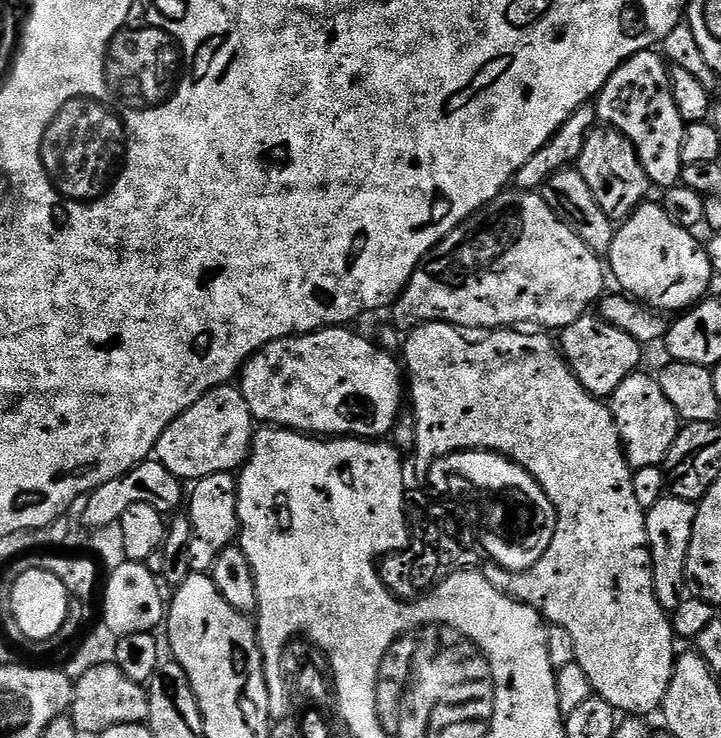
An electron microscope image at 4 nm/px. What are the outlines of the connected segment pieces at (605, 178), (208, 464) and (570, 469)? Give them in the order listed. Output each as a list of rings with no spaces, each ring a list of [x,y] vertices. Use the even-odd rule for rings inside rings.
[[[593,128],[586,138],[586,146],[582,146],[578,171],[582,178],[586,178],[586,186],[590,186],[590,194],[594,194],[598,206],[602,206],[602,214],[614,222],[627,220],[649,199],[650,185],[646,170],[642,170],[634,146],[616,128]]]
[[[221,386],[184,411],[158,438],[155,459],[181,482],[195,482],[210,474],[235,473],[252,451],[254,421],[239,387]]]
[[[420,324],[417,328],[407,333],[402,344],[402,364],[406,369],[406,384],[410,389],[411,411],[416,418],[416,451],[414,459],[421,464],[424,470],[441,456],[448,456],[454,452],[486,451],[496,452],[498,455],[507,456],[518,466],[524,468],[538,482],[545,491],[546,496],[553,503],[557,514],[557,529],[554,530],[553,541],[542,554],[542,558],[532,569],[525,572],[508,572],[502,566],[489,563],[489,568],[483,569],[484,577],[490,581],[500,592],[506,592],[516,600],[529,604],[536,609],[549,625],[566,630],[570,638],[574,638],[576,647],[575,663],[586,670],[586,678],[590,678],[592,690],[595,695],[602,697],[610,706],[616,708],[617,713],[631,714],[636,718],[647,717],[647,712],[652,712],[661,707],[666,698],[666,690],[672,681],[672,667],[677,662],[676,652],[677,637],[672,631],[672,622],[669,613],[658,602],[652,585],[652,556],[648,553],[648,531],[644,521],[646,509],[638,506],[638,498],[634,498],[634,482],[632,474],[634,469],[628,465],[628,459],[624,456],[624,447],[620,441],[620,435],[616,429],[616,423],[612,417],[611,407],[603,399],[592,396],[578,382],[578,378],[568,368],[568,361],[564,359],[564,353],[560,351],[557,341],[552,340],[551,335],[540,330],[496,330],[485,340],[467,340],[465,333],[454,324]]]

